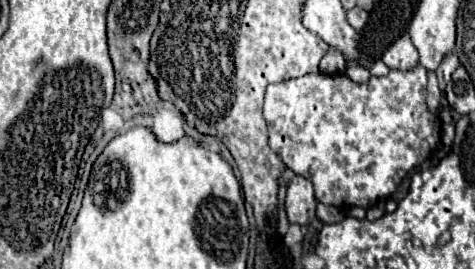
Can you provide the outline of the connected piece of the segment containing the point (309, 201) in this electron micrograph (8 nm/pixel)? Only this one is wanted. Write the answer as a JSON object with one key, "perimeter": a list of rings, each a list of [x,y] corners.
{"perimeter":[[[294,176],[288,186],[284,206],[290,224],[308,224],[316,216],[316,198],[310,180]]]}

